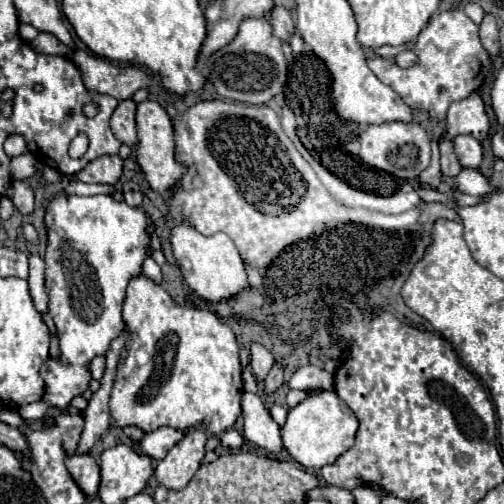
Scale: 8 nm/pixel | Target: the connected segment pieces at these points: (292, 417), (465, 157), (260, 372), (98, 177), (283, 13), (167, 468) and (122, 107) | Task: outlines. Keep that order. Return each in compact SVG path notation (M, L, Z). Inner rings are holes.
M314 391L288 411L286 423L282 425L282 441L284 449L294 461L306 469L320 469L328 463L334 463L336 457L354 443L356 429L358 421L354 413L348 409L348 405L344 407L336 391Z
M460 135L454 139L454 147L456 147L456 153L458 153L458 159L460 159L460 165L462 167L470 167L470 169L476 169L482 161L482 145L470 137L470 135Z
M252 345L250 353L252 353L252 357L250 357L252 371L254 371L258 381L264 381L264 377L268 375L268 371L270 371L270 367L274 363L274 357L264 345Z
M118 155L112 157L96 157L92 159L76 177L84 183L106 183L114 185L122 175L122 159Z
M274 7L272 9L272 29L274 29L274 35L280 39L280 41L290 41L290 37L294 35L294 19L292 19L292 13L284 7Z
M202 429L186 431L184 439L176 443L164 459L158 461L154 471L156 483L170 491L184 489L198 471L198 467L202 465L204 443L206 443L206 433Z
M132 99L120 101L112 119L110 119L110 127L112 133L126 145L136 145L138 137L136 137L136 123L134 123L134 115L136 115L136 103Z

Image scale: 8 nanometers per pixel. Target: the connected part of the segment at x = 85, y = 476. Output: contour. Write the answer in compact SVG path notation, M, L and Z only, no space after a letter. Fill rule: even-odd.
M74 453L72 457L68 457L66 467L68 467L70 475L74 477L76 485L84 491L86 497L94 497L98 493L98 487L100 487L100 467L98 467L98 463L90 455Z

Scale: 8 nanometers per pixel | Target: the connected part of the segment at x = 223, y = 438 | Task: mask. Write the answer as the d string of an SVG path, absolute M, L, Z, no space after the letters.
M228 429L228 431L224 431L222 435L220 435L220 443L222 443L222 447L224 449L240 449L240 445L242 445L242 435L236 431L236 429Z

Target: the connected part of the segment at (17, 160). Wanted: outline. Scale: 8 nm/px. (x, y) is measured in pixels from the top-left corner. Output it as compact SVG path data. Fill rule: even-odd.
M24 153L20 157L14 157L10 163L10 173L12 179L28 179L30 175L36 173L36 159L32 153Z

